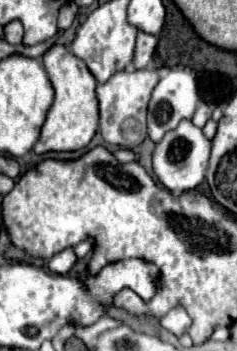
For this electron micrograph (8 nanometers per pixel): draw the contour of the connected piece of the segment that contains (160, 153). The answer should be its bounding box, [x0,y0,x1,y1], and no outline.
[153,120,211,192]

